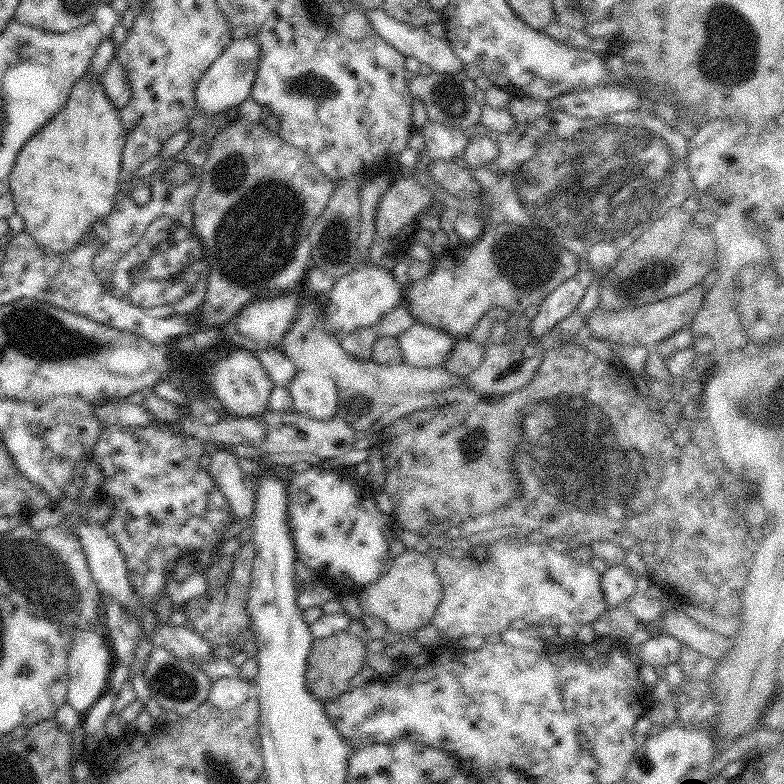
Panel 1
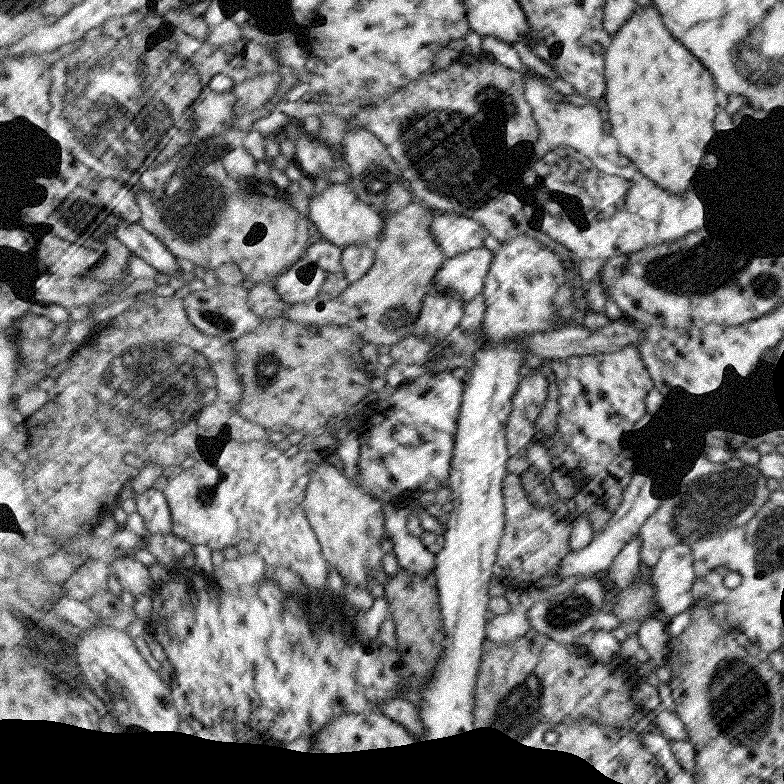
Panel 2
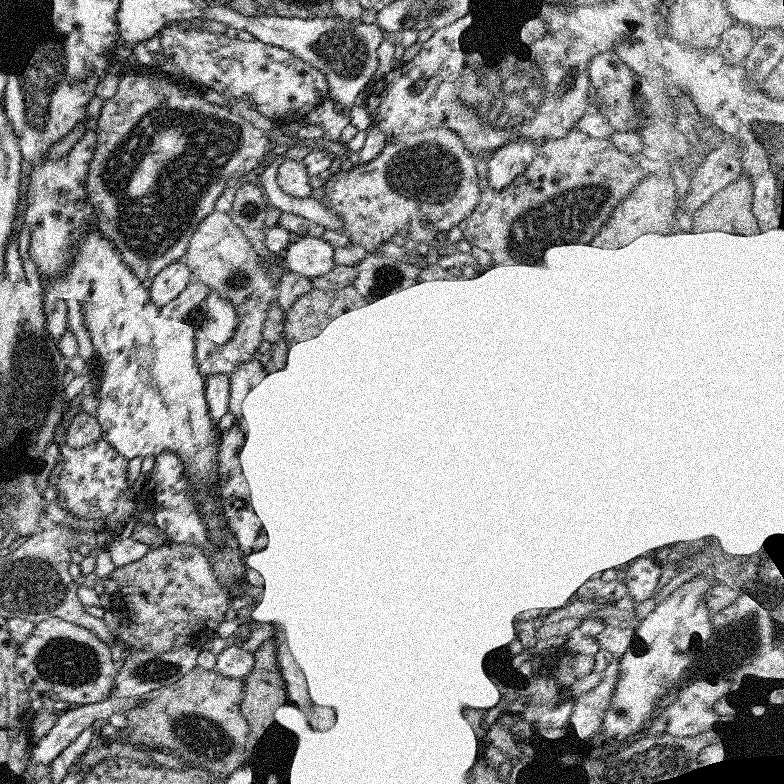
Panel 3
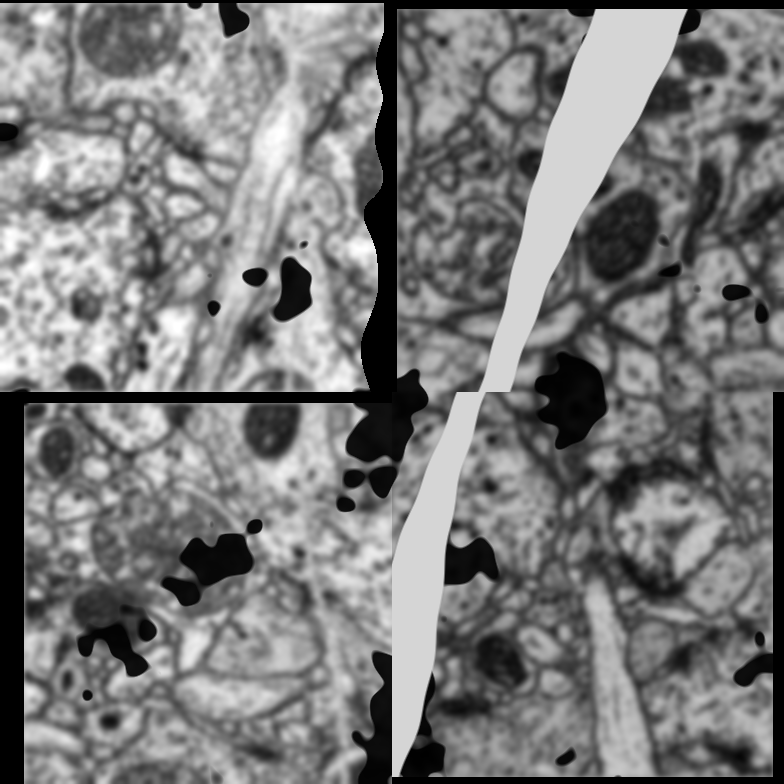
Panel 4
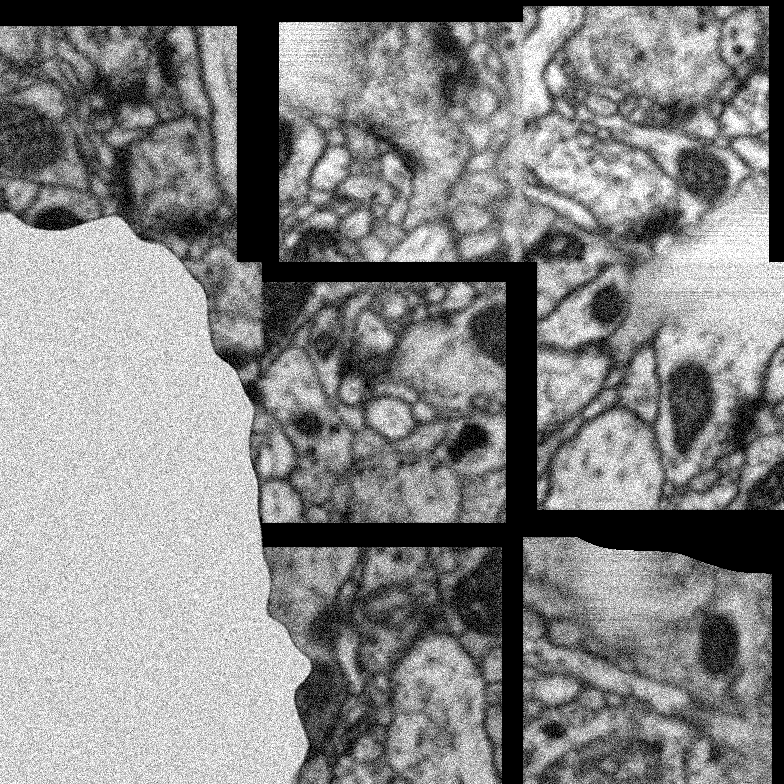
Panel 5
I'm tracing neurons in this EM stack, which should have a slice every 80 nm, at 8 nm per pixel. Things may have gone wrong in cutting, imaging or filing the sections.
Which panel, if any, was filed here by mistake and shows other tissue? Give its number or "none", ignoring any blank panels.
none

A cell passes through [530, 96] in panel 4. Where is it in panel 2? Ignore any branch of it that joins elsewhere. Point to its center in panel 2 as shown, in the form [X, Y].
[493, 13]

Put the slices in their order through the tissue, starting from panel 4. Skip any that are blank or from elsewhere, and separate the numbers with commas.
4, 1, 2, 5, 3

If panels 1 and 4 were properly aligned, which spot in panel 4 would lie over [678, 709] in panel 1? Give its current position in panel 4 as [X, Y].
[184, 266]

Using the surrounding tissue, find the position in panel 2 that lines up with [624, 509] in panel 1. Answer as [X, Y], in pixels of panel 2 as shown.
[130, 434]

